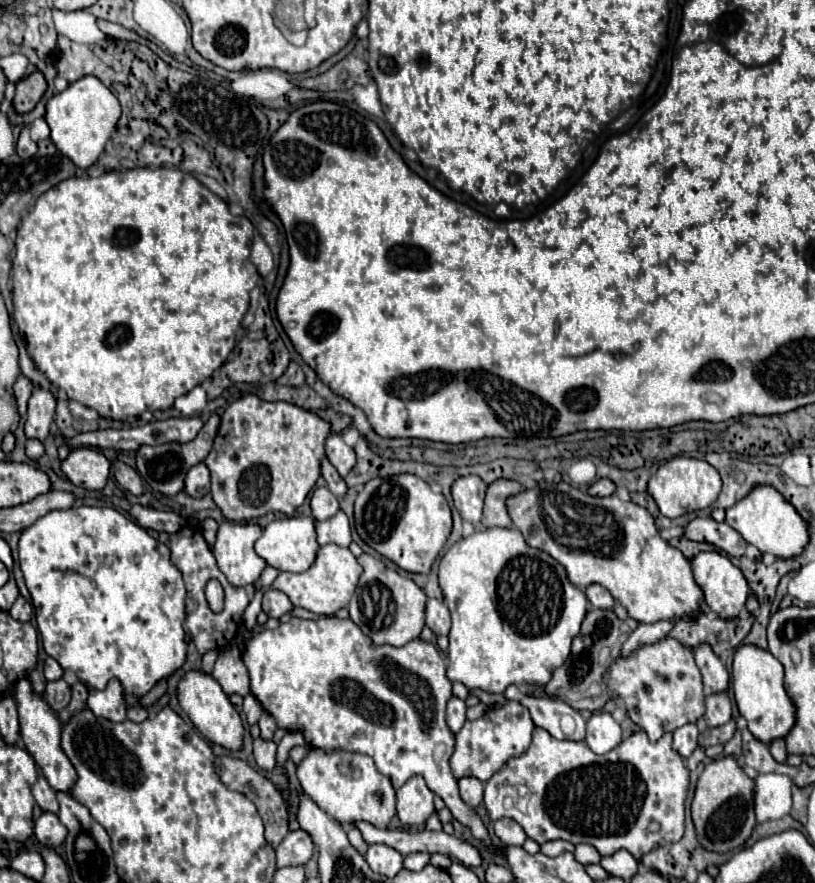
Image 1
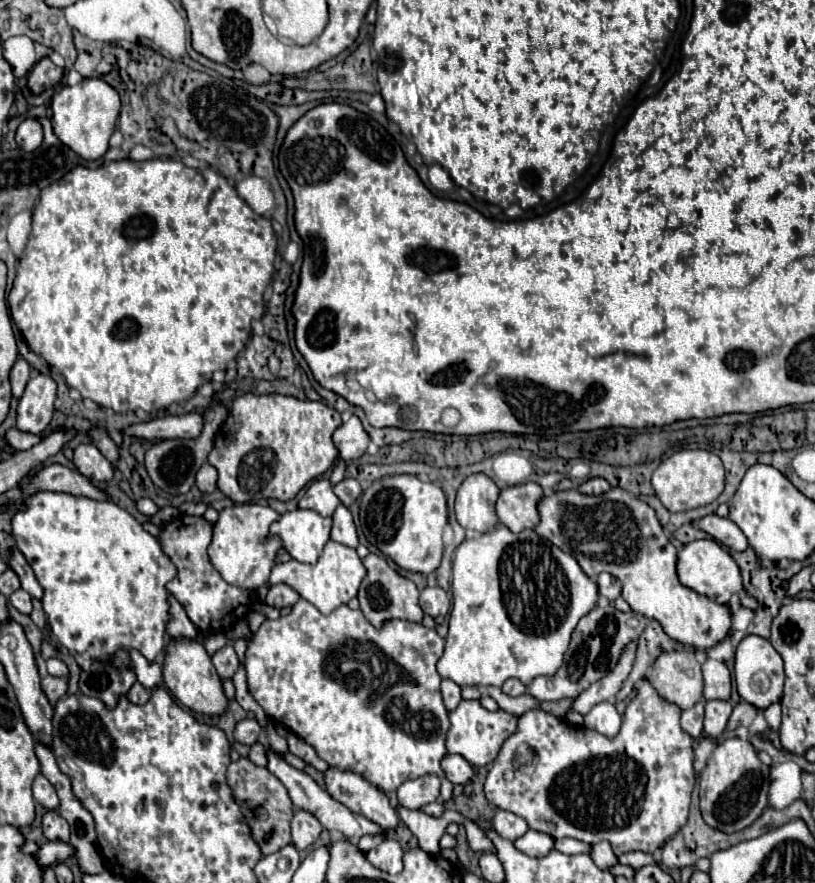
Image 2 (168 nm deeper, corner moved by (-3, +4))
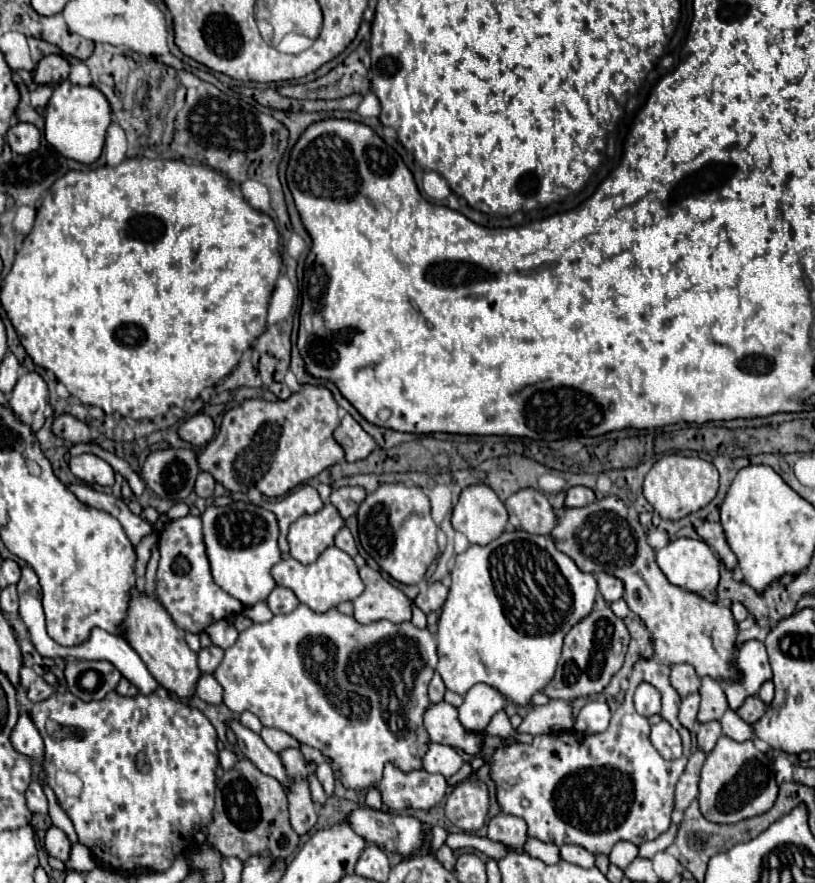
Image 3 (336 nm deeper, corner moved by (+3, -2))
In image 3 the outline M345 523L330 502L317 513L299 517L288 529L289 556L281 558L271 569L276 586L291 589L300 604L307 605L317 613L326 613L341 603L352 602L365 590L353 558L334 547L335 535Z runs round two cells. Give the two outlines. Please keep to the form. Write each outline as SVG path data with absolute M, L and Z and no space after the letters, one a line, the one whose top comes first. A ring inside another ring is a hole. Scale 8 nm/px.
M330 502L317 513L299 517L288 529L289 556L302 565L310 565L327 547L334 546L335 535L345 523Z
M327 547L310 565L302 565L290 556L283 557L271 569L276 586L291 589L300 604L305 604L317 613L326 613L344 602L352 602L365 590L353 558L337 547Z

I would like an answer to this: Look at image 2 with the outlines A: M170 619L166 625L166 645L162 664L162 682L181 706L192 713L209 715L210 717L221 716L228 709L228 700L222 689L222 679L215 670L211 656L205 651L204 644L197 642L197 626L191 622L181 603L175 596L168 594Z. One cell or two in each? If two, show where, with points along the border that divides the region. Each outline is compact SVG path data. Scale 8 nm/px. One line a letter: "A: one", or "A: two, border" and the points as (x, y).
A: two, border (167, 637), (185, 636), (195, 639)

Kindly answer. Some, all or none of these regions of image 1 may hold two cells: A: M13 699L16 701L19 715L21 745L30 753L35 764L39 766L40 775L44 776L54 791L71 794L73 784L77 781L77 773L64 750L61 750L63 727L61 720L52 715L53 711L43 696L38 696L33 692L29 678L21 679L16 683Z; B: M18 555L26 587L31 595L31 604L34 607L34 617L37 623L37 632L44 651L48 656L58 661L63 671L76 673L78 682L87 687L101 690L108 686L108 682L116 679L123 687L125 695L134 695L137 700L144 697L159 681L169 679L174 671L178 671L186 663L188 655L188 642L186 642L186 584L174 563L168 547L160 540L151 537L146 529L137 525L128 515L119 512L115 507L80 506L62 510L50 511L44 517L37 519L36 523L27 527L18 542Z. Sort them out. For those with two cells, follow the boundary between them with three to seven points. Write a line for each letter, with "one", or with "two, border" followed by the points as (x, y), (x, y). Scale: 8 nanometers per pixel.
A: one
B: one

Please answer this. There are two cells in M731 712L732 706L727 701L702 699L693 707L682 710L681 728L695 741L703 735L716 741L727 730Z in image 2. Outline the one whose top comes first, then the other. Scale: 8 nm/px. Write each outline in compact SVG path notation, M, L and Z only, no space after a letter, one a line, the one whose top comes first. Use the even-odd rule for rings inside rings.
M704 699L695 703L693 707L682 710L680 718L681 728L695 741L704 735Z
M704 700L704 735L716 741L727 730L732 706L727 701Z

